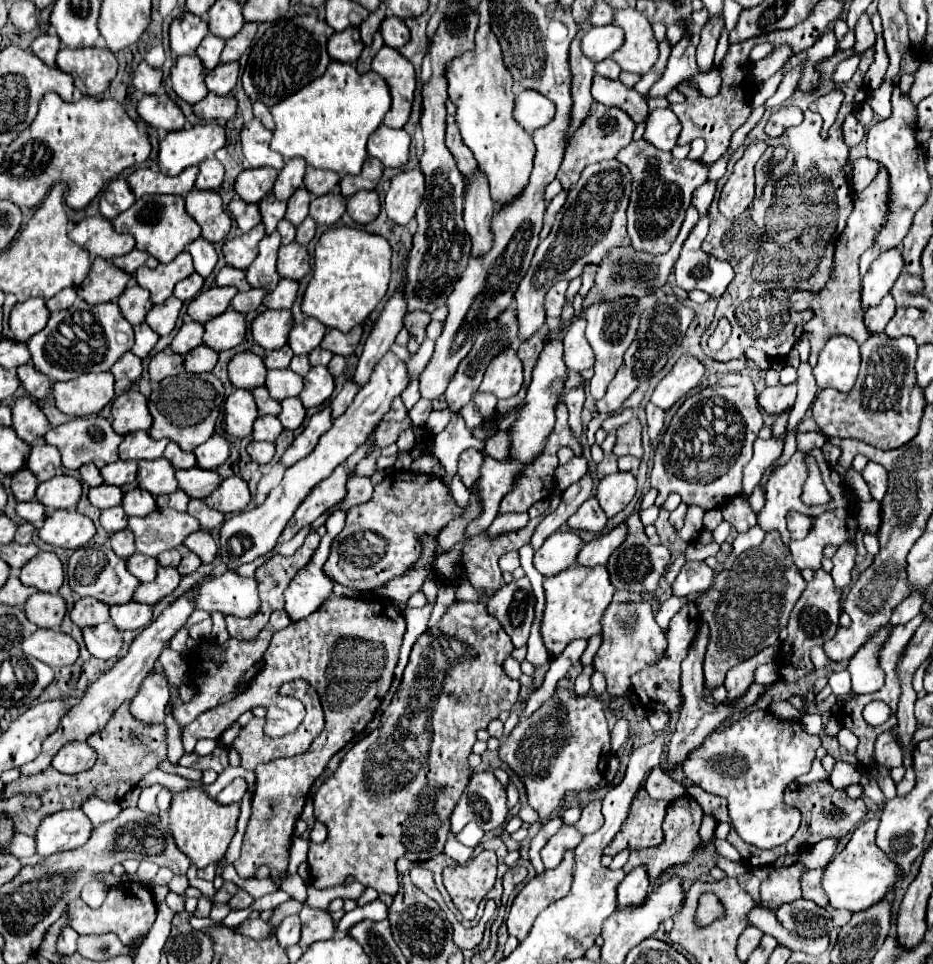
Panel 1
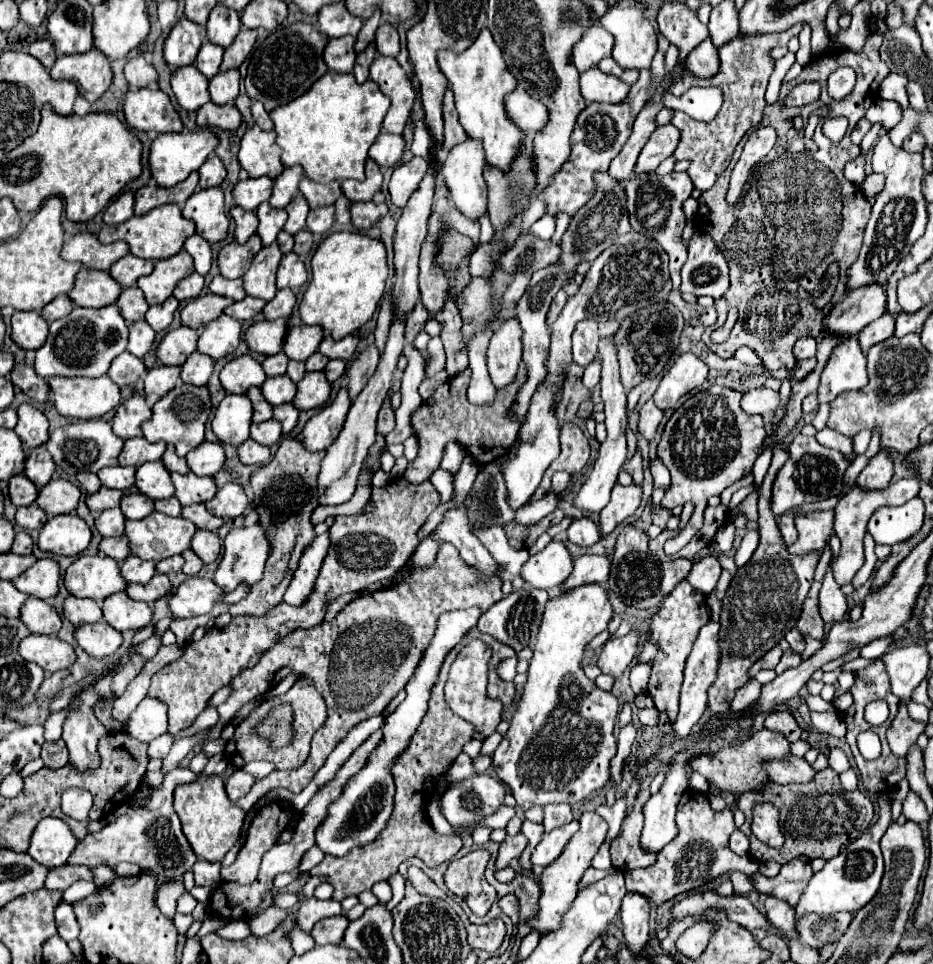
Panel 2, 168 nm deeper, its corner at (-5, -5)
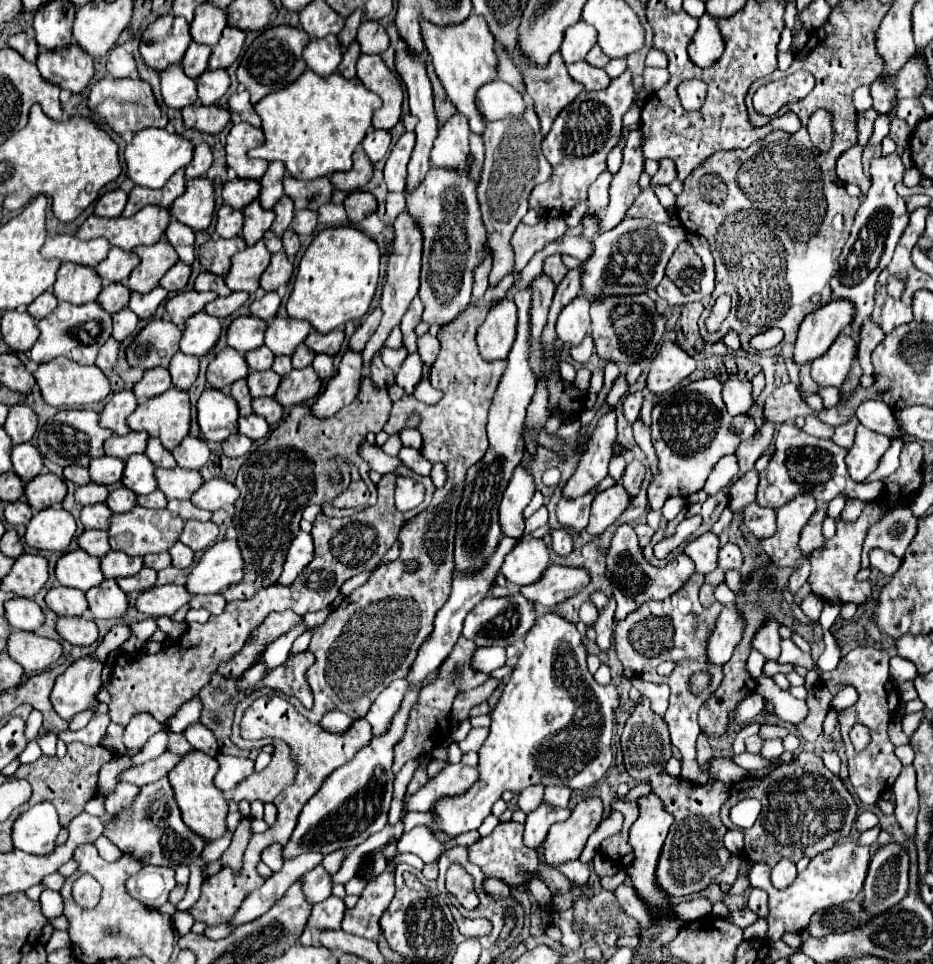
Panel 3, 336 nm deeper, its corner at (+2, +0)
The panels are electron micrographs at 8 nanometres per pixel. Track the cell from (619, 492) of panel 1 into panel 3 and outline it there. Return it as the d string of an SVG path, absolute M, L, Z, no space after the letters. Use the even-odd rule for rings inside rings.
M619 483L597 493L597 497L591 505L591 519L589 519L587 531L595 537L601 535L627 509L629 501L631 501L629 493Z

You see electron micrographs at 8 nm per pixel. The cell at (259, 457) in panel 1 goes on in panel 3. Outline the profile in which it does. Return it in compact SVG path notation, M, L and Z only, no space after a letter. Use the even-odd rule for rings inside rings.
M237 433L237 435L231 435L229 439L223 441L223 453L227 457L241 457L251 451L251 445L253 445L253 441L249 437Z

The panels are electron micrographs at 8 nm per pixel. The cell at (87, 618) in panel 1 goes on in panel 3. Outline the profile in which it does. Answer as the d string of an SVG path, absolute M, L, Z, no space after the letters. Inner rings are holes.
M61 585L47 593L45 603L49 605L51 611L55 611L61 617L79 617L89 609L85 593Z

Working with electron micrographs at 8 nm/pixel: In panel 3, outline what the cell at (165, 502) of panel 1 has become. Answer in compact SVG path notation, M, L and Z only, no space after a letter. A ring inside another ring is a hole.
M157 489L157 491L153 491L153 493L149 493L149 495L139 495L139 505L141 507L151 507L151 509L163 509L163 507L167 507L167 499L165 499L165 495Z

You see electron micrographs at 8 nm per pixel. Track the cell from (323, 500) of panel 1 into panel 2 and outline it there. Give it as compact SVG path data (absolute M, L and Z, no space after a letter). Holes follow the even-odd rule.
M396 316L396 318L392 318L388 340L386 340L384 352L380 354L380 362L378 362L374 376L368 380L364 390L352 402L352 408L348 412L348 418L344 422L342 432L328 446L326 456L322 460L322 470L318 476L318 496L320 496L322 506L338 506L338 504L344 504L352 498L356 484L358 484L358 474L360 474L362 462L364 462L368 448L372 446L372 440L376 434L376 416L378 416L380 404L386 398L386 392L390 388L390 380L392 380L394 370L396 370L396 362L402 354L402 348L404 348L404 316Z

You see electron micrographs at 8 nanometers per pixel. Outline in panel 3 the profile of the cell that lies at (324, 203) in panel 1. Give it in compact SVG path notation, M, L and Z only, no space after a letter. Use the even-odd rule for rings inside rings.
M297 211L291 223L291 229L297 235L311 235L317 225L317 213L315 211Z

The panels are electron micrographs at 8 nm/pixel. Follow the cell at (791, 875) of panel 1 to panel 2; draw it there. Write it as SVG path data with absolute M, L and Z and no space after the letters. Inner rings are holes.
M774 896L766 898L766 918L768 922L784 932L792 932L796 918L792 916L792 906L788 906L788 902L784 900L776 900Z

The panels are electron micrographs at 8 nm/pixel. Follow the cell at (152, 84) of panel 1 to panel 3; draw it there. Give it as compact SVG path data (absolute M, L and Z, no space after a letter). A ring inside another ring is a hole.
M113 47L111 53L109 53L109 59L107 59L107 71L113 75L113 77L133 77L135 71L137 71L137 65L135 65L135 59L133 55L125 49L125 47Z

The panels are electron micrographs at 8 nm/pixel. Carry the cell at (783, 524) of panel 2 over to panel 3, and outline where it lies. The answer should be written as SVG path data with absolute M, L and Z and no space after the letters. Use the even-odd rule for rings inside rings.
M759 503L747 505L747 509L743 511L743 517L745 517L745 525L759 539L767 539L769 535L773 535L775 527L777 527L775 511L773 509L767 509L767 507L761 507Z

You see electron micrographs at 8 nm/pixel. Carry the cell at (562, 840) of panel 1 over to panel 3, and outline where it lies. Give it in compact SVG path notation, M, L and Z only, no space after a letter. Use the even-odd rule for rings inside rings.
M539 805L535 811L531 811L527 815L525 835L523 835L525 845L533 847L533 849L543 845L543 841L547 839L549 827L553 823L569 819L569 815L571 815L569 809L557 809L557 807L549 807L549 805Z

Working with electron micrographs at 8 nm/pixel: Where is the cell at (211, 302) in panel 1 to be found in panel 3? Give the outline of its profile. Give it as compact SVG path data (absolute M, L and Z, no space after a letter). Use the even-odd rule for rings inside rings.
M183 291L183 293L179 293L179 295L173 295L173 297L167 301L165 309L167 309L167 313L171 315L171 321L173 321L179 329L183 329L185 321L187 321L191 315L203 311L205 305L207 305L209 301L213 301L213 299L217 299L217 297L219 297L219 295L213 293L213 291L209 291L209 293Z

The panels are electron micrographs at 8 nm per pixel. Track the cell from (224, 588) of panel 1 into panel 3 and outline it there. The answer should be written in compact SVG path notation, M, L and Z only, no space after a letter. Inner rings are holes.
M169 583L163 587L151 587L149 591L141 593L137 597L137 609L147 615L163 617L163 615L173 615L189 601L191 601L191 595L189 591L185 591L185 585Z

